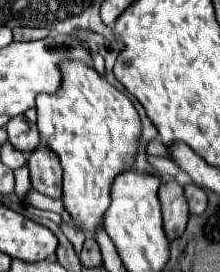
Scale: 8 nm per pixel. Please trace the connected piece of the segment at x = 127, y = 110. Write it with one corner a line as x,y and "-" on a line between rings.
67,59
59,63
61,69
61,89
57,93
37,95
37,127
41,141
47,143
61,159
63,165
63,205
73,215
73,219
83,227
85,235
91,235
97,225
103,223
103,211
109,207
109,189
117,173
125,171
125,165
133,165
137,141
141,135
139,115
129,101
129,97
117,91
103,75
93,67
77,59

